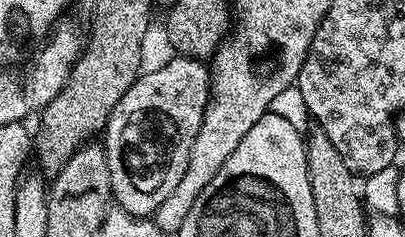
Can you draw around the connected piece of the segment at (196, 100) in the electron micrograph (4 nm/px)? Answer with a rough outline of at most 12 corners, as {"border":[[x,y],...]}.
{"border":[[191,56],[137,76],[102,129],[112,200],[155,214],[210,99]]}

